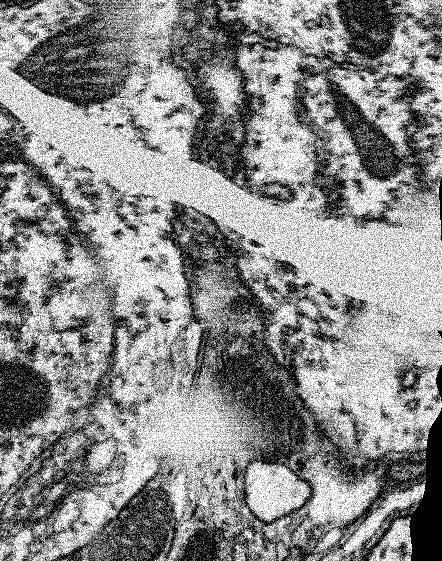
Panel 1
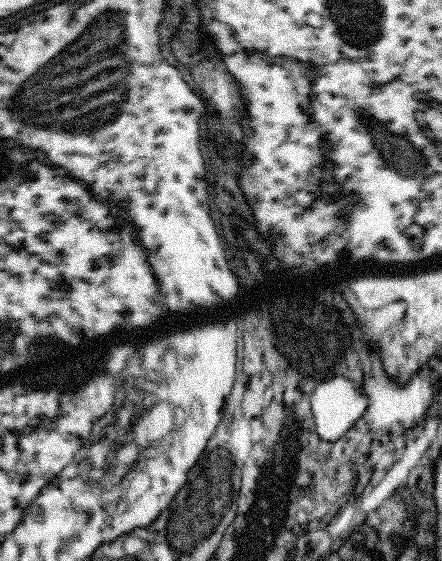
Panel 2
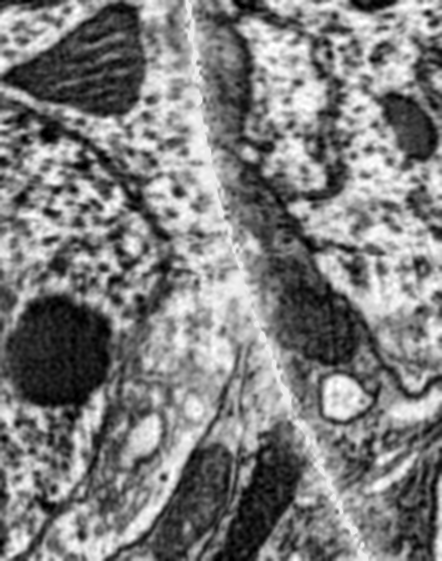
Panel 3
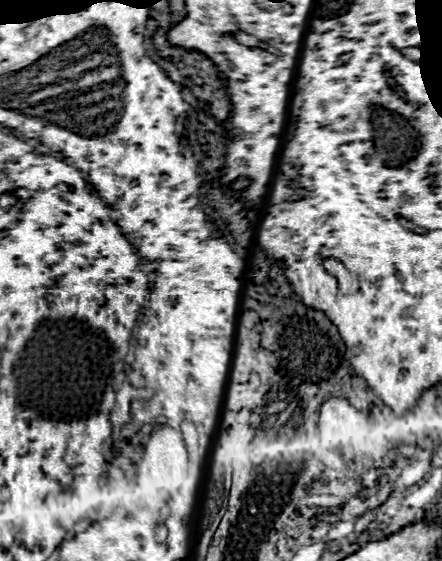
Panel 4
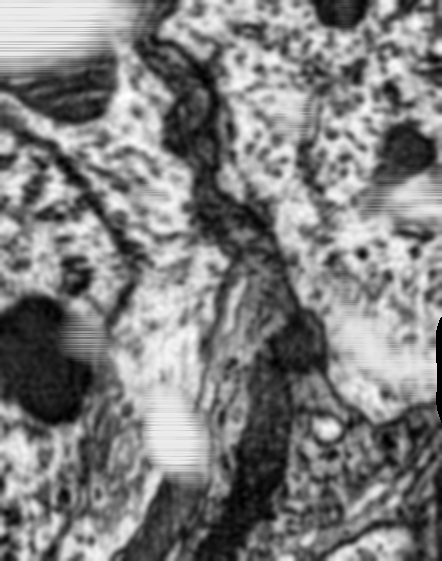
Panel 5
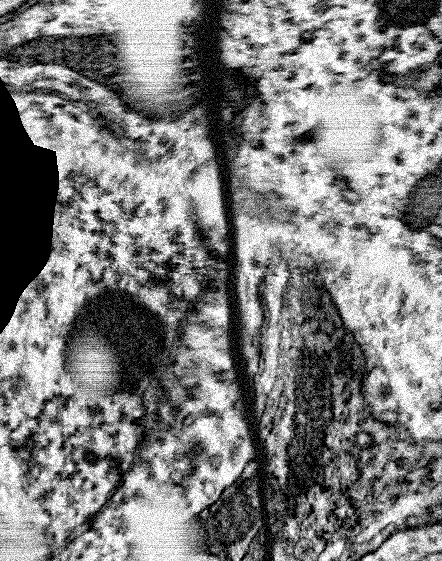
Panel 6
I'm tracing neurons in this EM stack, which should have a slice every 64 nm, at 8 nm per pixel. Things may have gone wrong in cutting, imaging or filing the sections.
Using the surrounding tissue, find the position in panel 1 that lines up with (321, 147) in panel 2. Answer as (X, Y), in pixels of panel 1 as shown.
(313, 142)

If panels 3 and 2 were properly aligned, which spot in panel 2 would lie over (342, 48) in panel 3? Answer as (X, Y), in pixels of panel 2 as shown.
(330, 90)

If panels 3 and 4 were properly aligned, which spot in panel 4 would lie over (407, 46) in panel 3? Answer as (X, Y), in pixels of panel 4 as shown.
(374, 47)

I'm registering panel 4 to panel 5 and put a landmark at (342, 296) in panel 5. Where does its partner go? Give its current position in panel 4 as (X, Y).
(346, 290)

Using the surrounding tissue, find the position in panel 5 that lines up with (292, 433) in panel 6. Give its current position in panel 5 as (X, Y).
(247, 426)

